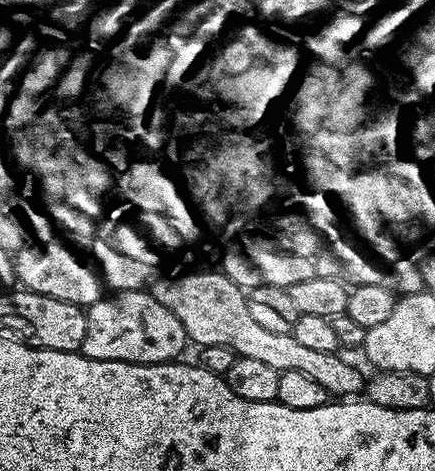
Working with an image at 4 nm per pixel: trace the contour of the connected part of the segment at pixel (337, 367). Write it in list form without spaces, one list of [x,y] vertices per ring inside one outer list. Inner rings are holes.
[[[185,271],[174,276],[177,277],[174,281],[154,280],[151,285],[153,297],[159,299],[159,303],[163,303],[163,307],[167,307],[167,311],[171,311],[171,315],[175,315],[175,319],[179,319],[179,323],[183,323],[185,336],[192,344],[194,341],[194,346],[231,347],[231,351],[237,354],[238,357],[256,359],[267,363],[267,367],[275,367],[277,373],[299,371],[302,375],[315,379],[315,383],[319,383],[319,387],[323,387],[326,394],[333,399],[349,399],[360,394],[366,388],[366,378],[364,376],[361,378],[360,371],[351,362],[344,361],[341,355],[337,353],[322,355],[320,351],[311,351],[307,347],[302,347],[293,338],[292,333],[276,333],[259,327],[259,323],[251,316],[251,311],[247,307],[246,290],[240,289],[235,283],[231,283],[231,279],[227,279],[224,273],[220,271],[214,271],[214,273],[205,272],[209,271]]]

